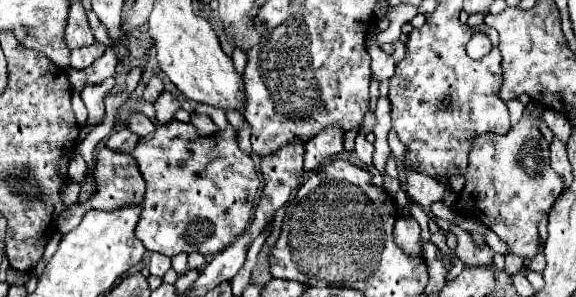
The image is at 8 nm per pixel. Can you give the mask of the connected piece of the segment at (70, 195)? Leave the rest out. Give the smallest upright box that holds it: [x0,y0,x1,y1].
[62,183,80,205]

